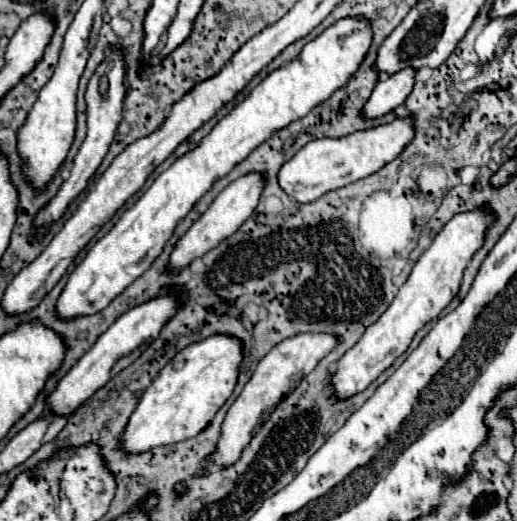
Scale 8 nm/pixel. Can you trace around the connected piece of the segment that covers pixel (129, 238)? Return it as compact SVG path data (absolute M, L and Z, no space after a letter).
M347 16L333 22L315 40L307 42L301 54L287 66L267 74L267 78L263 78L243 102L221 118L193 150L185 152L163 170L145 194L123 212L119 222L95 242L71 272L65 290L57 300L57 314L69 320L107 308L113 298L135 282L135 278L149 270L155 258L163 252L175 226L193 210L199 198L207 194L219 178L227 176L239 162L243 162L259 144L271 138L271 134L307 116L317 104L343 88L351 80L351 74L359 70L369 46L371 22Z

